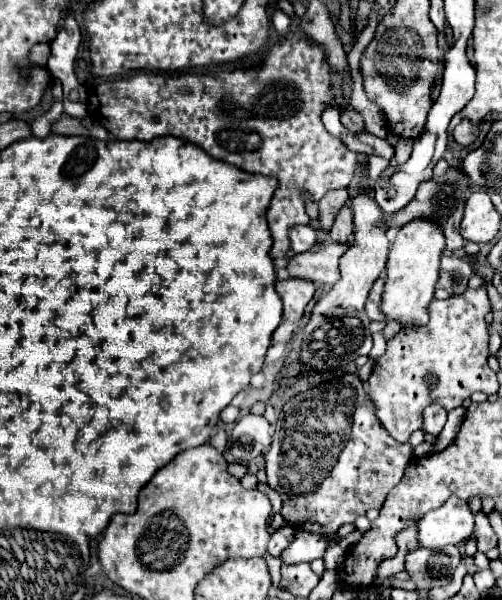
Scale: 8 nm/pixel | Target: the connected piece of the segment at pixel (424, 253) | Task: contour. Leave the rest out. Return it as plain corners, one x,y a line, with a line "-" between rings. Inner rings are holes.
417,218
397,232
387,258
387,280
381,298
381,312
385,314
387,322
399,322
403,328
421,328
425,322
429,322
427,308
433,300
435,282
439,278
439,260
443,248
445,236
431,220

